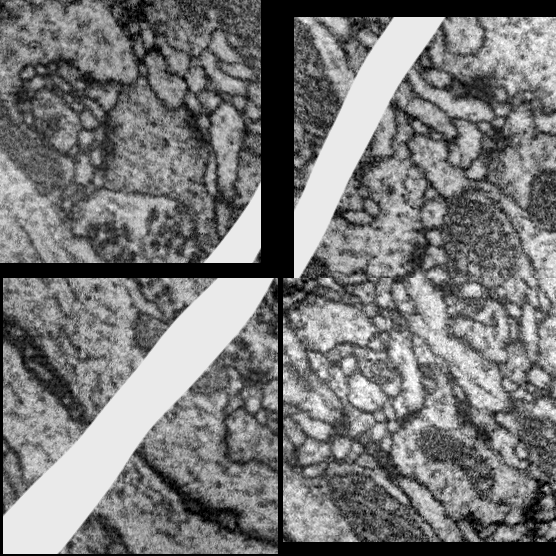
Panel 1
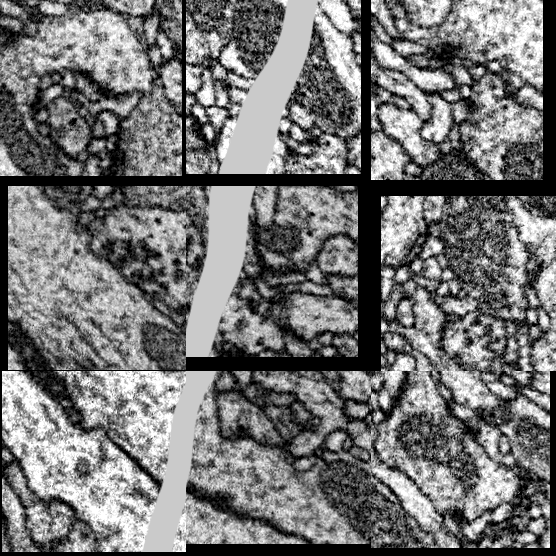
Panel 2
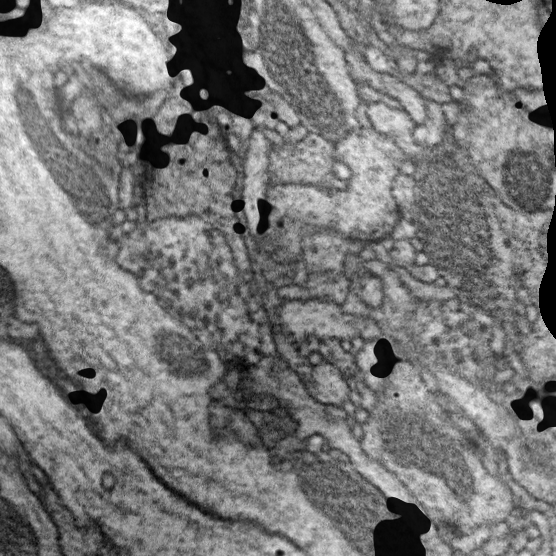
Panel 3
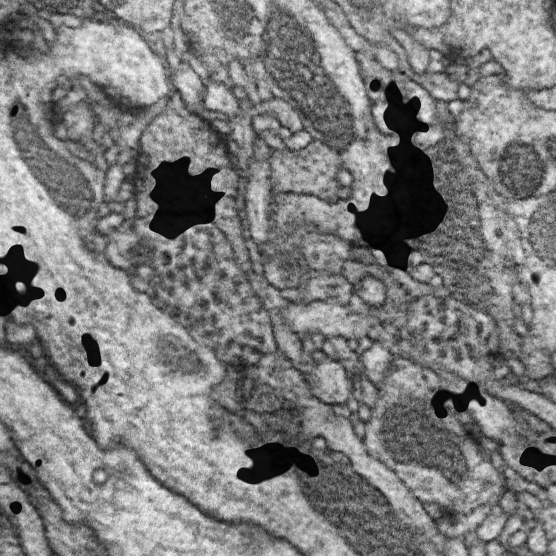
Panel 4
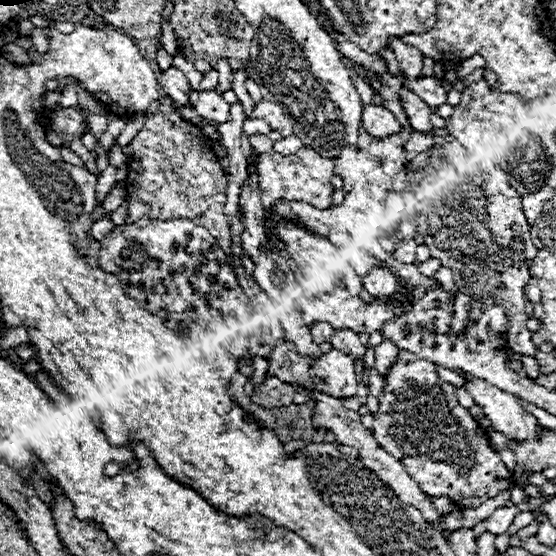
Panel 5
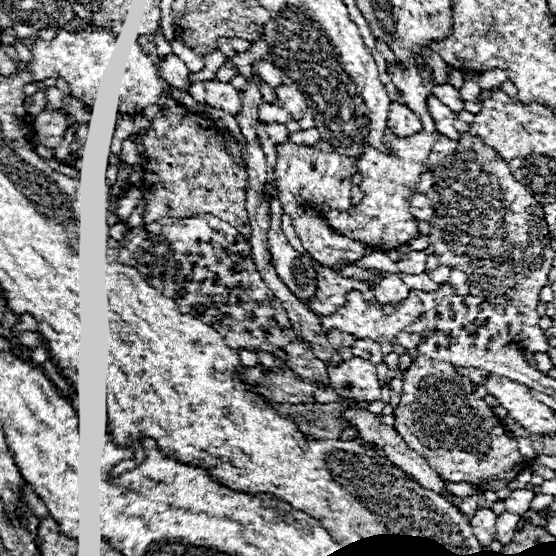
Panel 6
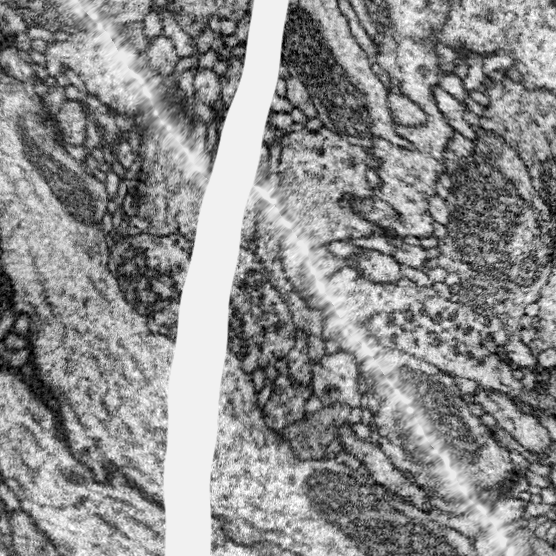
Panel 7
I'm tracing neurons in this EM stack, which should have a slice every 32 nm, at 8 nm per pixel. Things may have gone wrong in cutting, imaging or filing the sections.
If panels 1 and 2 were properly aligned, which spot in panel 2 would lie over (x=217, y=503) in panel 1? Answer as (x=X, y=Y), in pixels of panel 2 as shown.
(x=209, y=484)

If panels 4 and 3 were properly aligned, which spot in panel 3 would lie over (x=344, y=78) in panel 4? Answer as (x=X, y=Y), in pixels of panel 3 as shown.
(x=336, y=77)

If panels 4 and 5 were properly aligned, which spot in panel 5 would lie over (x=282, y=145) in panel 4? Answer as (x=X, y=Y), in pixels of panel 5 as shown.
(x=273, y=150)

